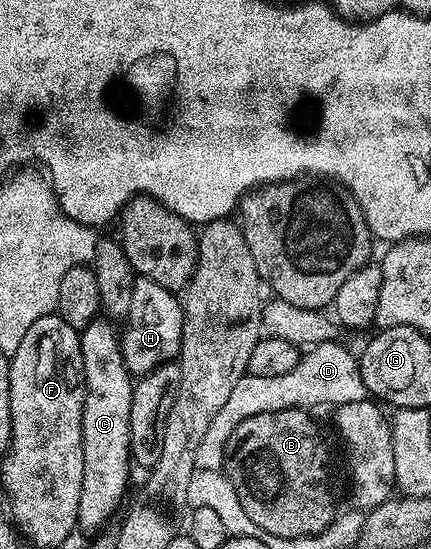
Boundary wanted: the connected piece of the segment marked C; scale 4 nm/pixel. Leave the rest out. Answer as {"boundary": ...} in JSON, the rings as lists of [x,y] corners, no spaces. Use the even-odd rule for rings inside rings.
{"boundary":[[[101,315],[79,330],[84,364],[82,407],[82,499],[78,503],[77,526],[99,531],[117,516],[116,508],[128,489],[128,465],[132,448],[133,374],[128,372],[120,350],[118,329]]]}

